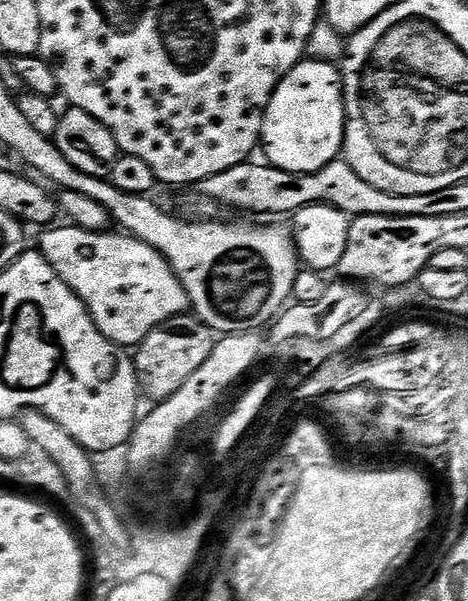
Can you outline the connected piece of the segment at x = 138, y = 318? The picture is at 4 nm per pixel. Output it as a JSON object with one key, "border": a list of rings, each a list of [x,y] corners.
{"border":[[[72,224],[44,231],[39,253],[79,296],[94,324],[115,345],[136,347],[157,326],[190,309],[189,297],[171,264],[155,248],[124,232],[91,232]]]}

